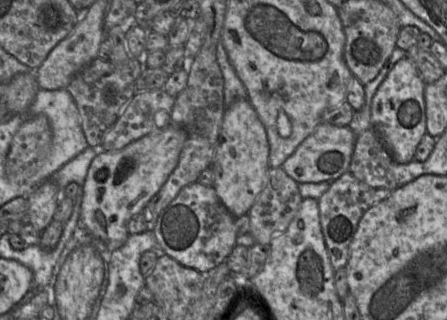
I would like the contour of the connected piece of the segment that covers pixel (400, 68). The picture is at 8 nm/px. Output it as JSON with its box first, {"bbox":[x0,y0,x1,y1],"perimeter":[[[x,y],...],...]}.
{"bbox":[371,57,427,164],"perimeter":[[[407,57],[397,61],[377,88],[371,101],[371,124],[393,160],[406,164],[414,160],[420,140],[427,133],[424,100],[425,82]]]}

